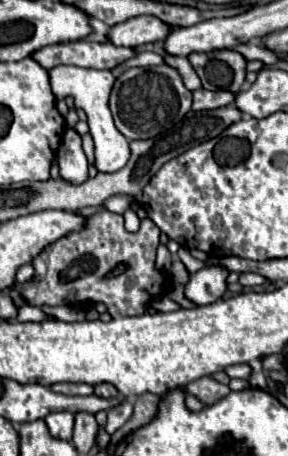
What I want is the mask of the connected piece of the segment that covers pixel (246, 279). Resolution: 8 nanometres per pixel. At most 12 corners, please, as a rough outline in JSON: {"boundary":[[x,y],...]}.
{"boundary":[[254,272],[240,274],[243,287],[264,284],[266,278]]}

